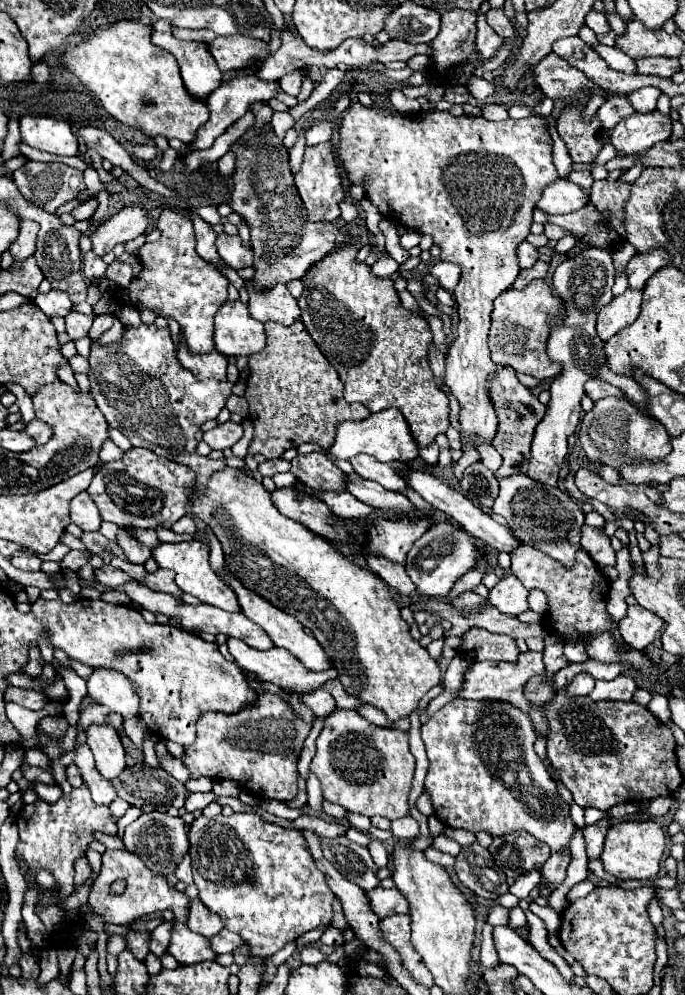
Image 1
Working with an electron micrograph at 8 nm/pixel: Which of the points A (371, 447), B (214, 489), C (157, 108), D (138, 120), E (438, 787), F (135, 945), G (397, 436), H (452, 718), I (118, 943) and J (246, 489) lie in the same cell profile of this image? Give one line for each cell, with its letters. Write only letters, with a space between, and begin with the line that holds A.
A G
B J
C D
E H
F
I

